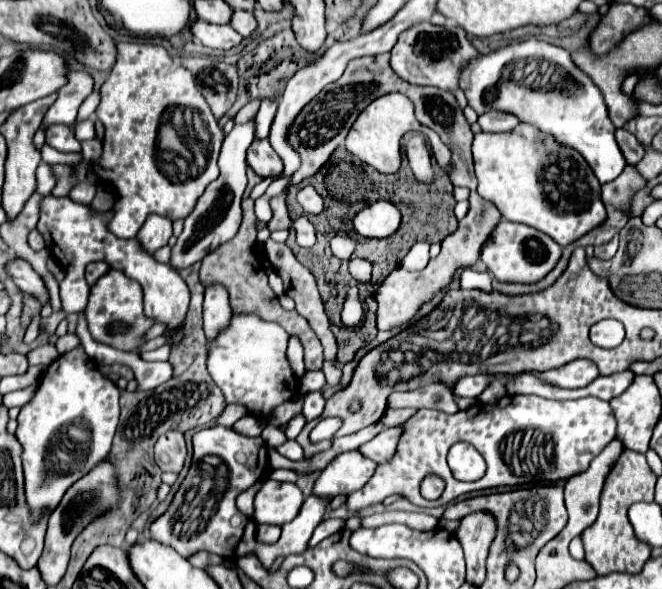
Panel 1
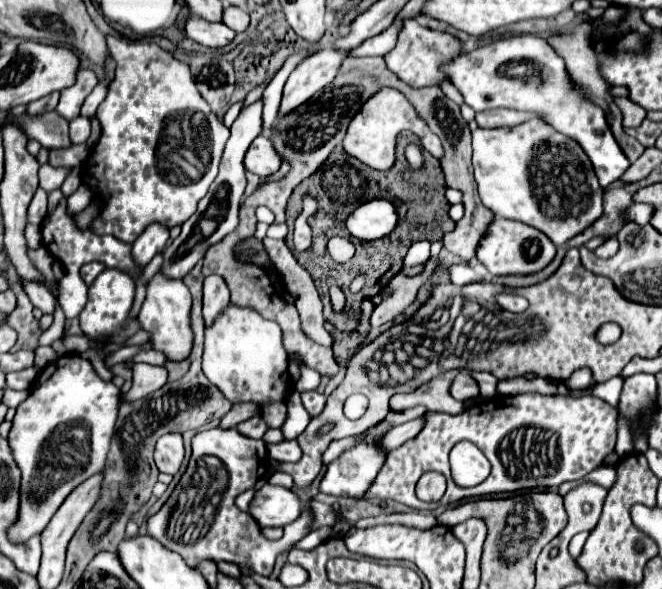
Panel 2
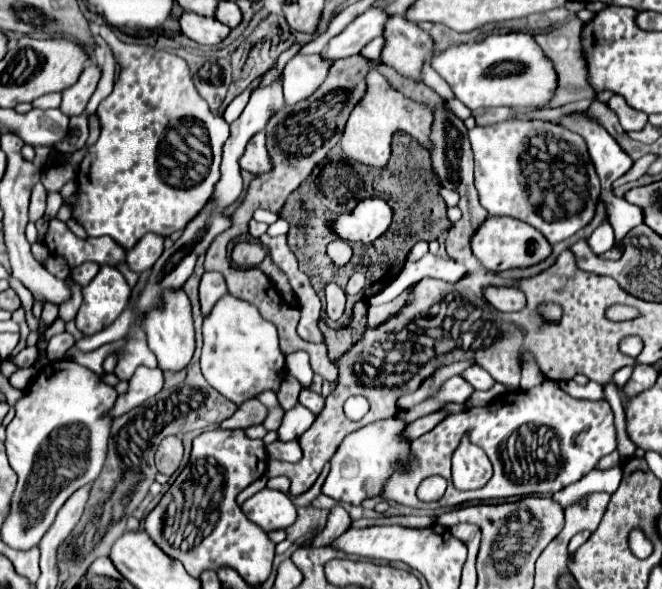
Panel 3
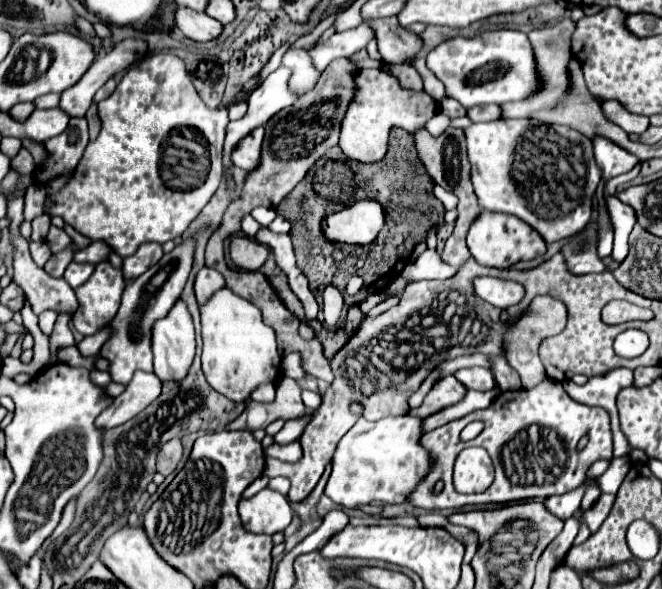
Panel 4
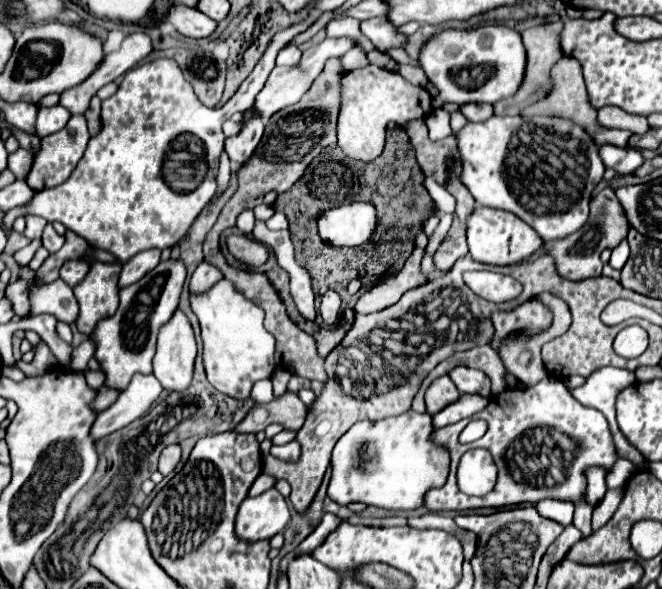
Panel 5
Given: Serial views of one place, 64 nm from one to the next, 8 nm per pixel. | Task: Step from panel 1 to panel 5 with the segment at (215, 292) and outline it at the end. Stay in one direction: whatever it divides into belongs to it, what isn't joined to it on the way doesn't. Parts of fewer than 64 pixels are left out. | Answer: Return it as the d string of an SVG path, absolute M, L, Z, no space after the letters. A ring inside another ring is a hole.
M202 262L202 264L194 270L194 274L192 274L190 292L192 292L192 294L206 292L212 284L216 284L216 280L222 280L222 272L220 272L216 266Z

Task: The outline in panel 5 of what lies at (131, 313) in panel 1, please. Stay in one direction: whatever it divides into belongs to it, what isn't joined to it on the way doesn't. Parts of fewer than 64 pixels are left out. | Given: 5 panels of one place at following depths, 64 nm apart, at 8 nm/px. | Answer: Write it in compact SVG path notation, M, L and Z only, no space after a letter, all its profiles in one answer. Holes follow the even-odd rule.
M94 262L90 266L88 276L74 288L74 296L80 304L76 328L82 334L90 336L100 320L116 312L120 292L118 276L120 276L120 262L116 264Z

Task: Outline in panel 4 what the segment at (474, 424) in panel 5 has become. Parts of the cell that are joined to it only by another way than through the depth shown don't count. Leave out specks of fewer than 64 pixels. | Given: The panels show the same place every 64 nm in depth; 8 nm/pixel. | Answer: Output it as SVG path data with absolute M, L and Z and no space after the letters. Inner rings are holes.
M480 421L469 423L461 432L460 438L463 442L474 439L483 429L484 425Z

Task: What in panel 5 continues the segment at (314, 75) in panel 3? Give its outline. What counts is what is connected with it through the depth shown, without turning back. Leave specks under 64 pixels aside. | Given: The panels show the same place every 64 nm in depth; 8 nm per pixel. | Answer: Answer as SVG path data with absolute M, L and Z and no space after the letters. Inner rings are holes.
M288 46L284 50L278 52L278 58L276 58L276 64L282 64L282 66L296 66L300 64L300 58L302 58L302 50L298 46Z

